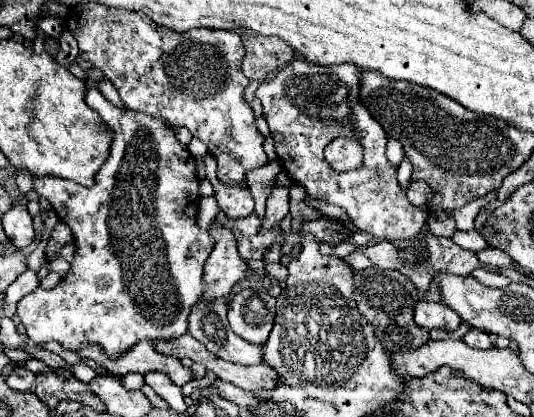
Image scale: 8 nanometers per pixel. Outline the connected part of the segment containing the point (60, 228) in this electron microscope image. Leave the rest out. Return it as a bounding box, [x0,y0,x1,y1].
[48,222,74,254]

